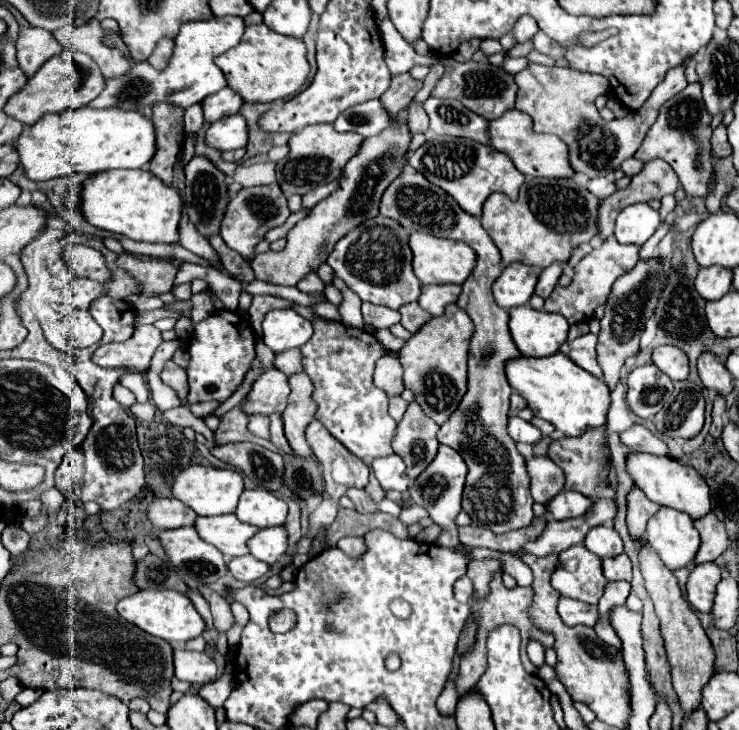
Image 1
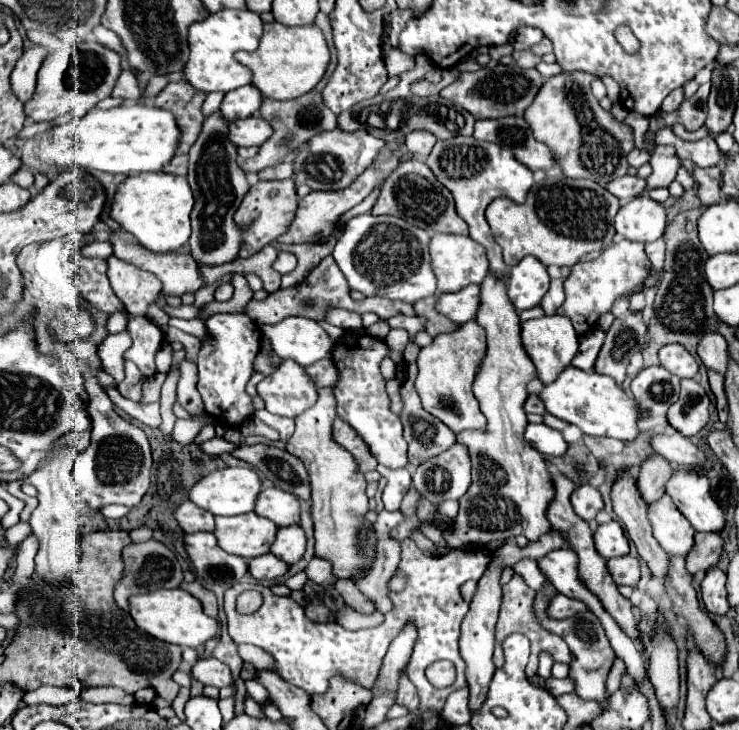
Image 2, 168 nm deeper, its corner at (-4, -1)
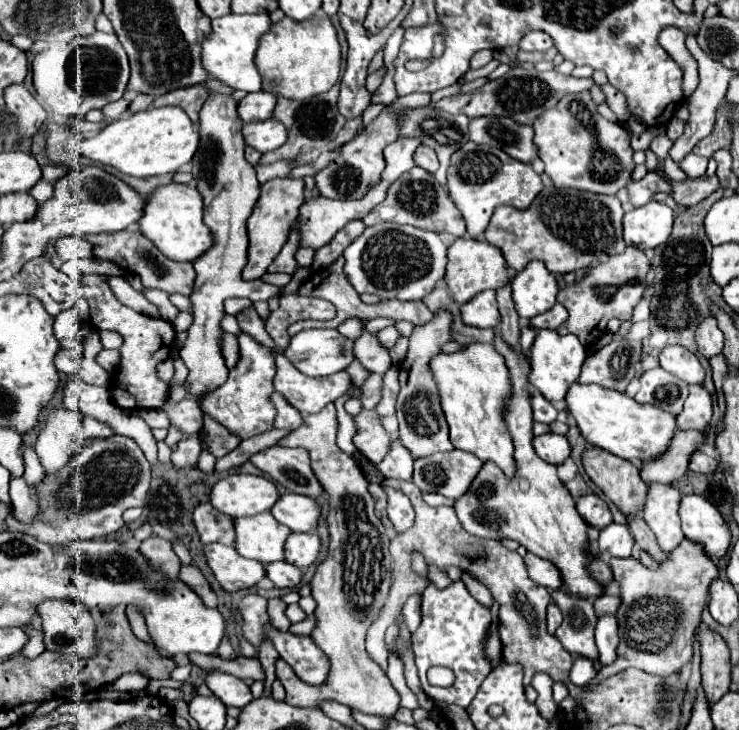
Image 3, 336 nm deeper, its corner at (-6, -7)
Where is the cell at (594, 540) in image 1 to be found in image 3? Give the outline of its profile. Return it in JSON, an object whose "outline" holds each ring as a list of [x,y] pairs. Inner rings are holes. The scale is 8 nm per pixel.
{"outline":[[[610,523],[608,527],[600,529],[598,547],[600,547],[600,553],[606,553],[610,557],[630,557],[634,539],[632,539],[632,533],[628,531],[628,525]]]}

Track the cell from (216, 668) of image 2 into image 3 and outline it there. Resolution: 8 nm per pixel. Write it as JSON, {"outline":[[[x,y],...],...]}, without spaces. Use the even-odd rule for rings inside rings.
{"outline":[[[212,671],[206,675],[206,685],[212,689],[212,693],[228,707],[246,707],[250,701],[254,701],[250,687],[228,673],[222,671]]]}

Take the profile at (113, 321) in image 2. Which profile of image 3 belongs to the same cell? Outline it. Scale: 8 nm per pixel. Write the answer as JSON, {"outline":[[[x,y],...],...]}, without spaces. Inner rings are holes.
{"outline":[[[102,330],[99,337],[104,349],[119,349],[123,343],[123,338],[116,332]]]}

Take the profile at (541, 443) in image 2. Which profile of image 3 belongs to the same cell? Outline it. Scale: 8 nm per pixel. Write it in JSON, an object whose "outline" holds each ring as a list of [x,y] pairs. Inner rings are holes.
{"outline":[[[546,433],[540,437],[534,437],[534,449],[536,453],[552,465],[562,465],[568,457],[570,457],[570,445],[568,439],[564,435],[556,435],[556,433]]]}

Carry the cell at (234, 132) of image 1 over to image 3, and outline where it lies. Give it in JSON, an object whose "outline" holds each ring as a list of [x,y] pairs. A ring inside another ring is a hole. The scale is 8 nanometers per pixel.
{"outline":[[[278,119],[248,123],[248,125],[244,125],[242,133],[244,133],[246,145],[254,147],[260,153],[274,151],[274,149],[282,147],[288,139],[288,129]]]}

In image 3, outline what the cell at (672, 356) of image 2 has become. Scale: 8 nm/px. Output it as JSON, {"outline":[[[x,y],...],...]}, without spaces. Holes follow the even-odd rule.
{"outline":[[[672,345],[662,349],[660,367],[684,379],[686,383],[704,383],[704,367],[700,365],[698,357],[690,353],[686,347]]]}

